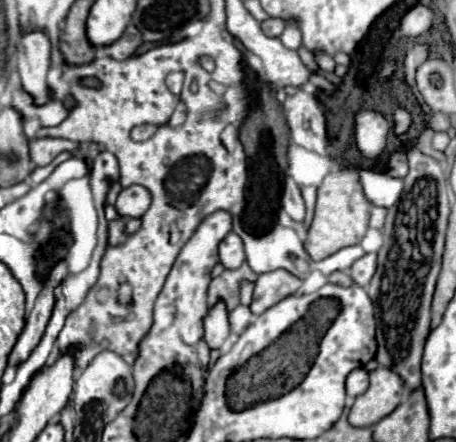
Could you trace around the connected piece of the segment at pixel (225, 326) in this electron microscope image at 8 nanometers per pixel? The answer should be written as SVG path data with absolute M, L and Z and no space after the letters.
M217 302L207 310L203 326L205 326L205 342L211 348L221 348L221 344L229 336L229 314L225 302Z

